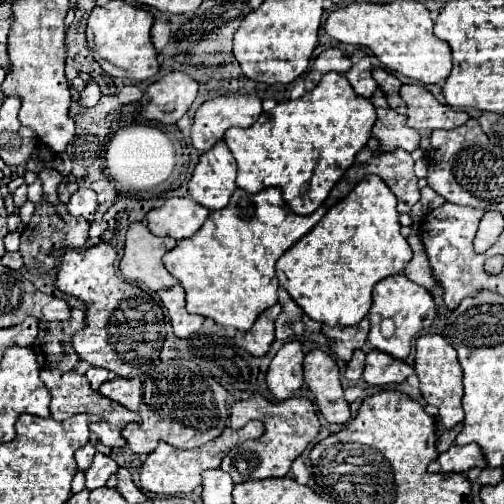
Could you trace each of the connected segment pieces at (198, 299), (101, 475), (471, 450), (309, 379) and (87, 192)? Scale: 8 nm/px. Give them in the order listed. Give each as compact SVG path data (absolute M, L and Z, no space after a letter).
M236 188L230 202L222 210L210 212L202 228L186 240L178 240L176 248L166 252L166 270L186 290L186 310L212 318L222 326L250 330L254 320L278 298L276 260L304 234L308 234L327 212L323 204L310 216L300 216L286 206L282 190L266 188L250 194Z
M96 452L90 468L86 470L86 488L96 490L96 488L106 486L106 480L112 474L116 474L116 470L118 470L118 464L110 456L106 456L102 452Z
M476 444L468 446L452 446L450 450L442 452L434 462L430 462L430 472L468 472L470 468L484 468L486 460L482 450Z
M320 348L312 350L304 358L304 382L316 398L320 414L334 424L346 424L350 420L350 406L344 400L340 386L340 372L336 362Z
M78 188L70 202L68 202L68 212L72 216L82 216L86 218L88 222L94 220L94 212L96 212L96 206L98 206L98 200L96 200L96 192L92 188Z

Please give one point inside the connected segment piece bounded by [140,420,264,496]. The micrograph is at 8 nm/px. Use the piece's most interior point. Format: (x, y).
(169, 471)

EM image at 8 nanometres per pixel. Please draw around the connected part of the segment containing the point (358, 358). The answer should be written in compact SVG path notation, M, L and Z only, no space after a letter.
M356 350L354 352L354 356L352 356L352 360L346 364L346 370L344 370L344 376L348 378L348 380L352 380L352 382L356 382L356 380L360 380L362 378L362 370L364 370L364 352L362 350Z

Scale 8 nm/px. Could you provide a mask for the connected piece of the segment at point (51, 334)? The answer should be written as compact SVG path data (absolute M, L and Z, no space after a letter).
M72 308L72 318L66 322L40 322L40 330L32 350L38 356L40 368L74 370L76 362L80 360L72 346L72 336L78 330L84 330L86 312L82 308Z

